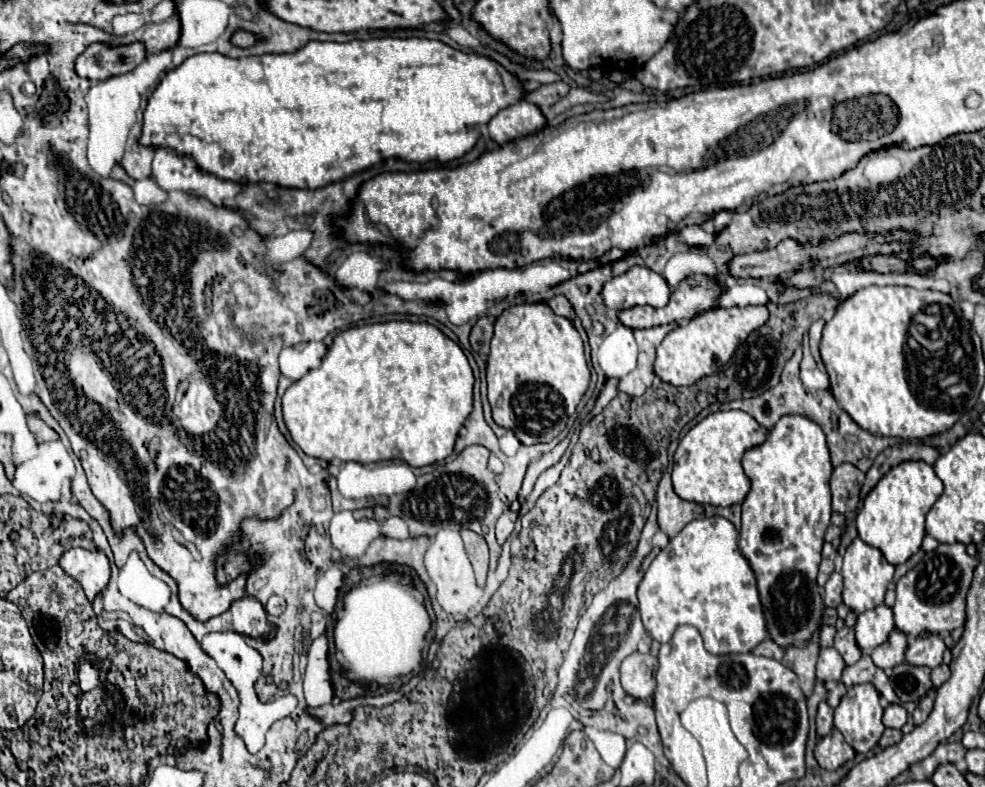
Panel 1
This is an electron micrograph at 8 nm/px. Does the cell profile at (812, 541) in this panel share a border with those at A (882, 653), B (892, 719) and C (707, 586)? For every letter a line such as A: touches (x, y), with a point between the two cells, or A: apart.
A: apart
B: apart
C: touches (755, 584)

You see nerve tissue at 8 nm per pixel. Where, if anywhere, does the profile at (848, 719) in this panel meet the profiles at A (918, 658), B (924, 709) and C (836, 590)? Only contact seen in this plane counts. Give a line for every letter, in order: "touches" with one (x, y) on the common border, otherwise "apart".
A: apart
B: apart
C: apart

